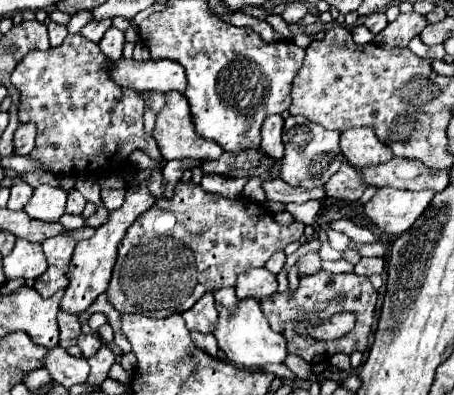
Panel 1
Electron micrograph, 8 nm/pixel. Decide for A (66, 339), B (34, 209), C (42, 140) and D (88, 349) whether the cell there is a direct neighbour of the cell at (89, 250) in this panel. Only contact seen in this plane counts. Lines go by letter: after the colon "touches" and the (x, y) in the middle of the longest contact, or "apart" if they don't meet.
A: touches (69, 312)
B: apart
C: touches (145, 187)
D: apart

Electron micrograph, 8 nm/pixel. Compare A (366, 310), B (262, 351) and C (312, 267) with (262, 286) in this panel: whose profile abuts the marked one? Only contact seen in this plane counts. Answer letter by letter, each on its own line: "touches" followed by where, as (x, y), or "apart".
A: touches (268, 296)
B: touches (249, 297)
C: apart

